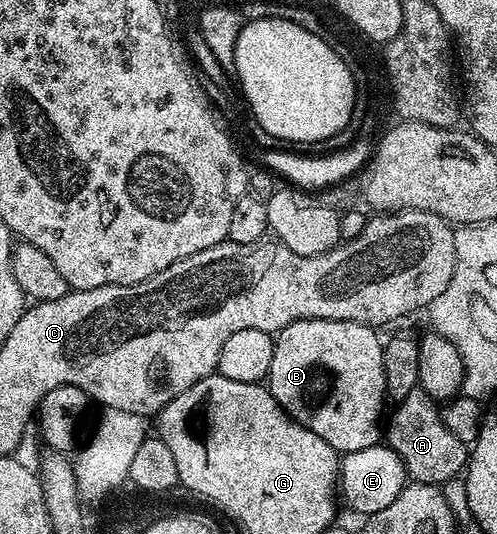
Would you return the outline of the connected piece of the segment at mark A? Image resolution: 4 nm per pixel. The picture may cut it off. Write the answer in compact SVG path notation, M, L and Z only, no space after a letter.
M416 390L408 393L390 415L390 424L384 427L384 443L404 461L407 476L415 483L441 485L450 478L461 476L468 466L468 447L444 425L439 404L428 393Z

